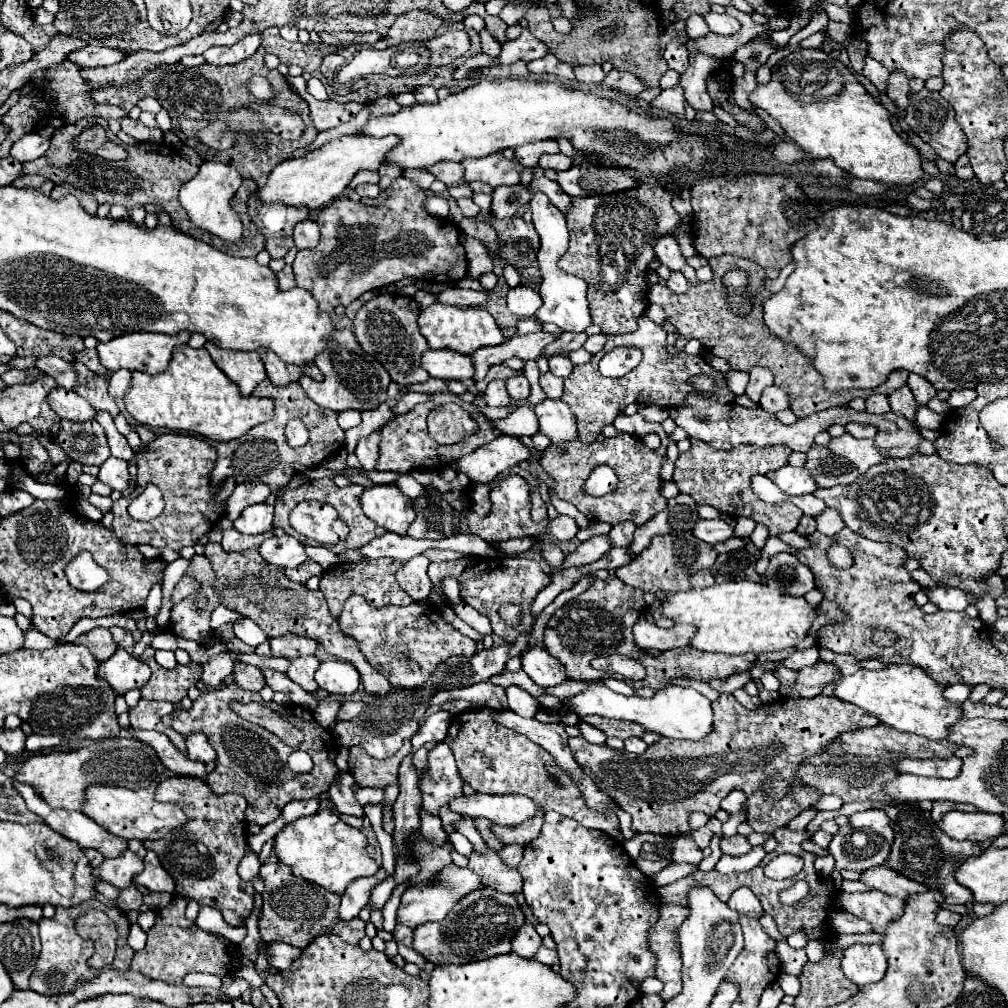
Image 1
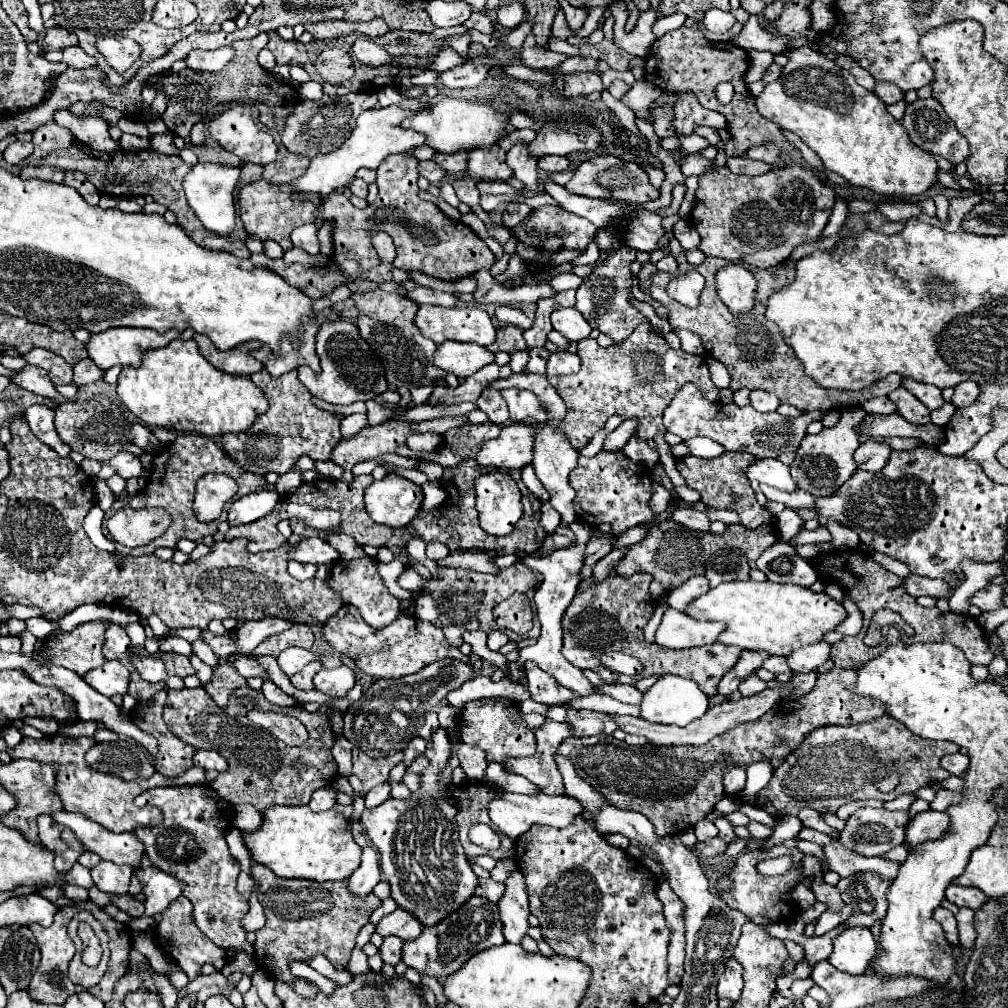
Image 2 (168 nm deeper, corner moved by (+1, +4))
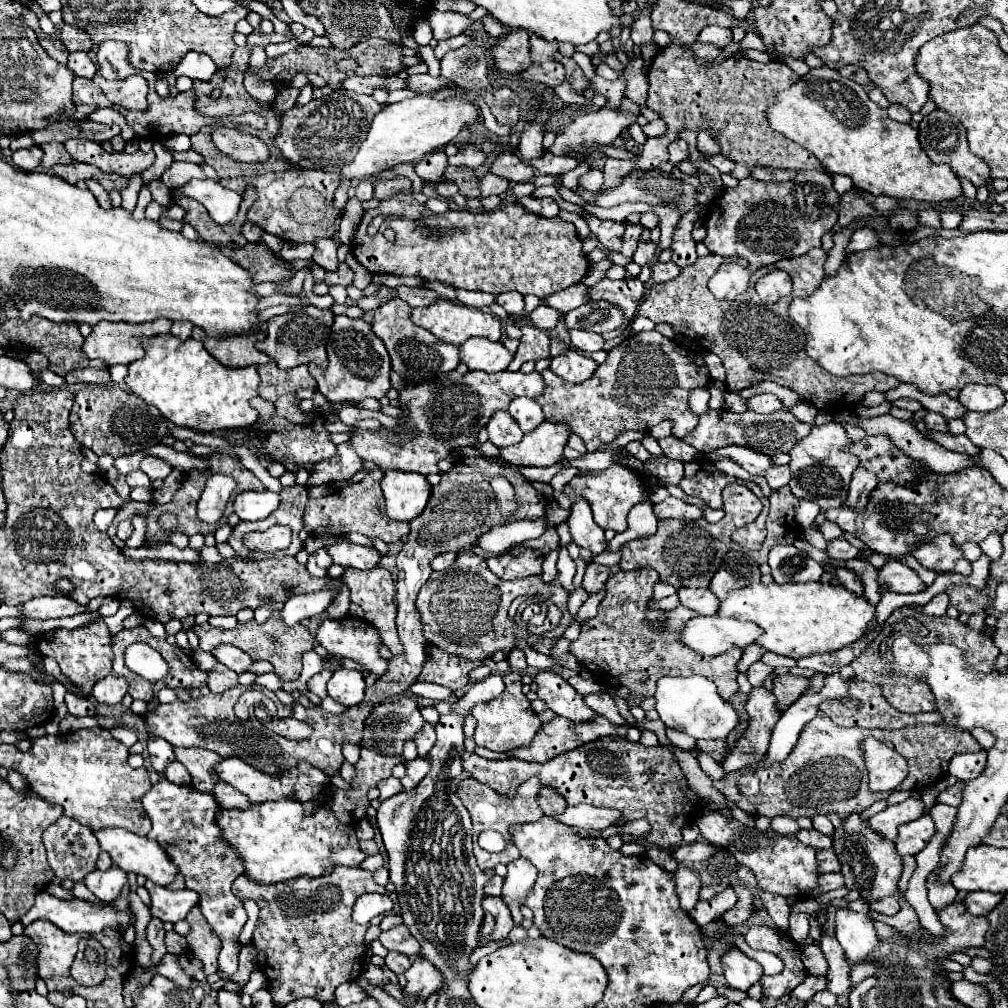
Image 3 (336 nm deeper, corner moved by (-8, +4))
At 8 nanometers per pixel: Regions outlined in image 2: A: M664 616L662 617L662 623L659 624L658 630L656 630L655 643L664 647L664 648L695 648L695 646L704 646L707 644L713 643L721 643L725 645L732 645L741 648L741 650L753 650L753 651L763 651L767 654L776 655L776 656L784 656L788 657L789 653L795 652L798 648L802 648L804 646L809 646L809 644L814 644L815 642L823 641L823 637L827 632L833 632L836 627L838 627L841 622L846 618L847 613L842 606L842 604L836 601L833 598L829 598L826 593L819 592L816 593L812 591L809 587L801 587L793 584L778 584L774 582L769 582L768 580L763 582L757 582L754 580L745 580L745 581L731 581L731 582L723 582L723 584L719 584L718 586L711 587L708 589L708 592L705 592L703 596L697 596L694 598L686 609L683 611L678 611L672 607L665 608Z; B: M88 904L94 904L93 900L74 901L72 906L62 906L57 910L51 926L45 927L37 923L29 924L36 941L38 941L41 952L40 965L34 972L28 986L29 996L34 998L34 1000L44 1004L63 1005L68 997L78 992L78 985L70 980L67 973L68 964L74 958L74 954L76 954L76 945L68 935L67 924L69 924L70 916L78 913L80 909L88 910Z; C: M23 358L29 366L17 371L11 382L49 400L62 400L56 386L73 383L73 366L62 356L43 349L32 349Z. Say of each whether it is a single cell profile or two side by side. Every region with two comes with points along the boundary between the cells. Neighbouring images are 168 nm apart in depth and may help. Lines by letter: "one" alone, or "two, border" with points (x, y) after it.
A: two, border (683, 610), (696, 619), (719, 621), (724, 629), (716, 637), (717, 642)
B: one
C: two, border (29, 365), (39, 365), (57, 384)

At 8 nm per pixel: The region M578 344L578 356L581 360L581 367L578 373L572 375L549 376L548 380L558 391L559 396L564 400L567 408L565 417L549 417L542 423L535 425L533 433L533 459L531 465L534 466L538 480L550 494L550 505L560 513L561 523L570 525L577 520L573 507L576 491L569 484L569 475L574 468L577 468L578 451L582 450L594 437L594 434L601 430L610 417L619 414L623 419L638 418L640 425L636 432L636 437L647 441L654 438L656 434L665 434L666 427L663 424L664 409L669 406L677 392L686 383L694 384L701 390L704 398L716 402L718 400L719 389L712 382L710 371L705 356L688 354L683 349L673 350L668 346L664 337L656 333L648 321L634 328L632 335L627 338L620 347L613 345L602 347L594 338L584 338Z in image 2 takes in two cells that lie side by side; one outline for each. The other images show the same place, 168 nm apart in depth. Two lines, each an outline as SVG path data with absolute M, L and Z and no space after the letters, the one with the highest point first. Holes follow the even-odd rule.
M648 321L636 326L620 347L602 347L590 337L577 344L581 360L579 372L548 378L566 405L563 431L577 451L587 446L594 434L615 414L623 419L640 420L635 435L639 439L647 441L656 434L665 434L664 409L686 383L697 386L707 400L718 400L719 389L712 382L705 356L688 354L683 349L673 350Z
M549 417L542 423L535 425L533 433L533 459L531 465L534 466L538 480L550 494L550 505L560 513L561 523L570 525L577 520L573 507L576 491L569 484L569 475L574 468L577 468L578 451L572 446L567 433L563 431L563 417Z

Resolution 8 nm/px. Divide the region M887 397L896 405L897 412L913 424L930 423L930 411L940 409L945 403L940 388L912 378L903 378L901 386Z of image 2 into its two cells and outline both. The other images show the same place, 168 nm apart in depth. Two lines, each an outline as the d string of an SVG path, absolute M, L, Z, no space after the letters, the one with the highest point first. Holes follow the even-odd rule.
M903 378L901 385L915 396L919 402L924 404L928 410L940 409L945 400L942 398L940 388L931 386L931 384L920 383L912 378Z
M899 386L887 396L896 405L897 412L908 422L913 424L927 424L931 422L930 411L915 396L911 395L904 386Z

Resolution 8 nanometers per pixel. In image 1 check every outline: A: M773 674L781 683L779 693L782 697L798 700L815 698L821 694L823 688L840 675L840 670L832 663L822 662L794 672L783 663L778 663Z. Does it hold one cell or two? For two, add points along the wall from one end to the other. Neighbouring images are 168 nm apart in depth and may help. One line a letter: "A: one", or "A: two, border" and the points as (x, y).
A: two, border (797, 672), (795, 683), (785, 697)

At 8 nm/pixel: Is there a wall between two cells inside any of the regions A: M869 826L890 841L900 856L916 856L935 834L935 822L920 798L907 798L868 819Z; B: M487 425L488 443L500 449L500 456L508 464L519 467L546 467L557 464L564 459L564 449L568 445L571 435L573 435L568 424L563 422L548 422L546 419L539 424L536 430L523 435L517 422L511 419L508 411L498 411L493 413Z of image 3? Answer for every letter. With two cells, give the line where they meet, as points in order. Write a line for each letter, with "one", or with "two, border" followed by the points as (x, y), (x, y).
A: two, border (926, 812), (916, 819), (903, 823), (897, 829), (894, 840)
B: two, border (523, 435), (519, 443), (500, 449)

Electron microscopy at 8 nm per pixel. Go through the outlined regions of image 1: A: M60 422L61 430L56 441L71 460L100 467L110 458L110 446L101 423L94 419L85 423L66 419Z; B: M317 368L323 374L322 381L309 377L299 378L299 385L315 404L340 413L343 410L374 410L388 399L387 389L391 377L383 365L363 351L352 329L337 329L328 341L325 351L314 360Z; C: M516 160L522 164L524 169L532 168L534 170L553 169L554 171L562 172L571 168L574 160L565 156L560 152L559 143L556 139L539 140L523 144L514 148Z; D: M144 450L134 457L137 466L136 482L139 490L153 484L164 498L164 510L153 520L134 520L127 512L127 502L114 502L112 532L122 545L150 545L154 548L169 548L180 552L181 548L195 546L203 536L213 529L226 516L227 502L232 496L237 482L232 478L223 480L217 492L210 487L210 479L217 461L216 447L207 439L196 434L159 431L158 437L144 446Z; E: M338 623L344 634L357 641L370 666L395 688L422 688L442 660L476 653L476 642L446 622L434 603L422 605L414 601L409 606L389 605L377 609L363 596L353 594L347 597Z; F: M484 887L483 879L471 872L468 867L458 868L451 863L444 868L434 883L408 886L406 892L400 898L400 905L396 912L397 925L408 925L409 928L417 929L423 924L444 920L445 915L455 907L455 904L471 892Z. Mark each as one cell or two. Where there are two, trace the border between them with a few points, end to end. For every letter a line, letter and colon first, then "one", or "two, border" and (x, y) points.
A: one
B: one
C: two, border (559, 152), (544, 154), (538, 160), (538, 167)
D: one
E: one
F: one

